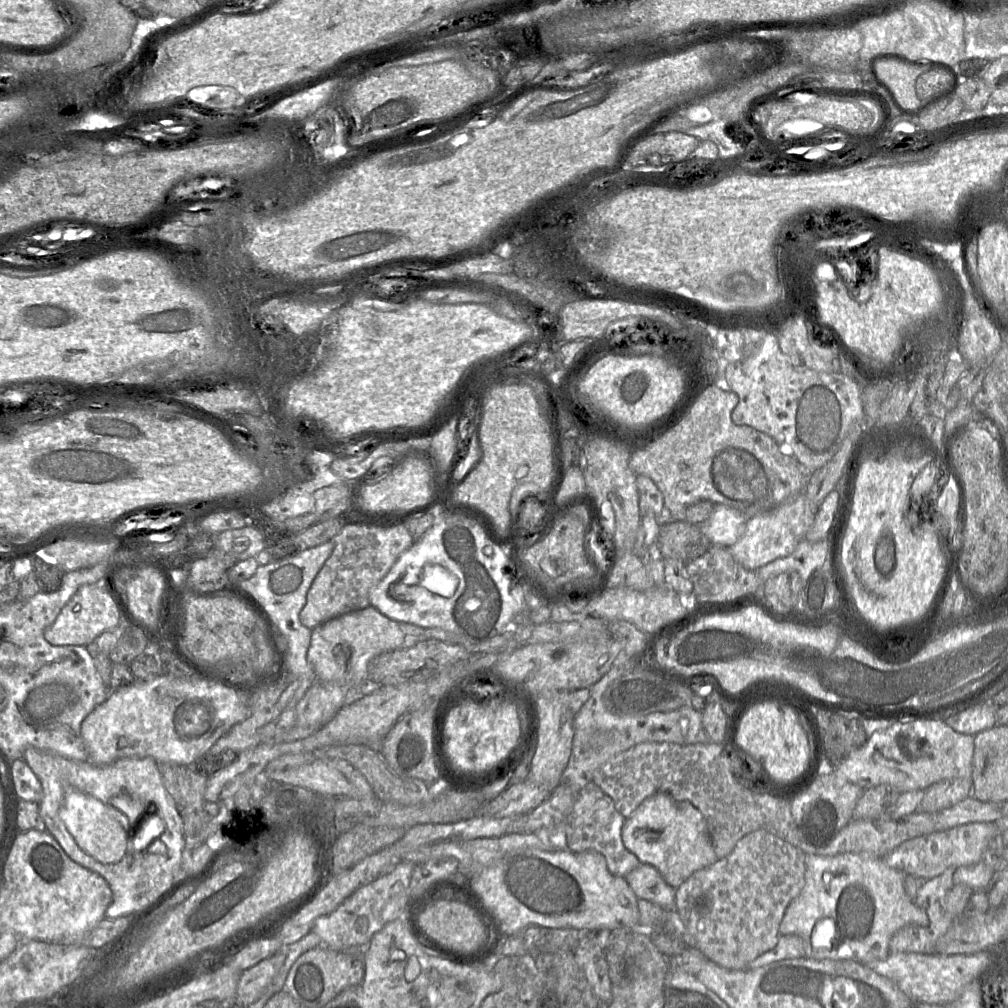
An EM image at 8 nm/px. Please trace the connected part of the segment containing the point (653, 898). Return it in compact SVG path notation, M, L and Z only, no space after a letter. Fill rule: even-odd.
M641 863L625 879L638 899L645 899L666 910L675 909L676 888L670 886L655 867Z

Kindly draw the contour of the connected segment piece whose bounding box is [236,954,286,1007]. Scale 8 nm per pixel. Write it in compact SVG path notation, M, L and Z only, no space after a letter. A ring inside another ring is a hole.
M274 954L243 971L237 985L236 1005L247 1007L262 997L285 961L285 955Z

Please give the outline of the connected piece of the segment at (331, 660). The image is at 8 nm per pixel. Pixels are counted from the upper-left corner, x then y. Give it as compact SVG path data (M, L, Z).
M370 605L329 619L313 628L308 661L319 681L354 688L367 679L368 665L373 658L405 645L406 636L399 623Z

